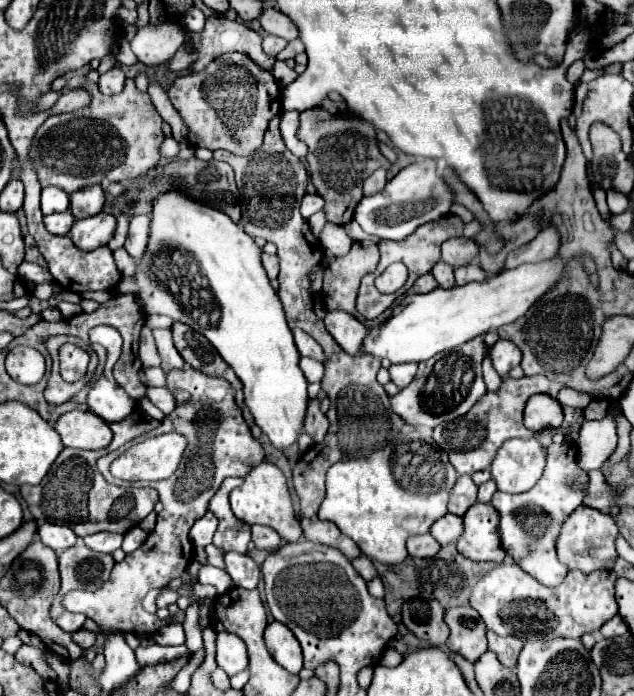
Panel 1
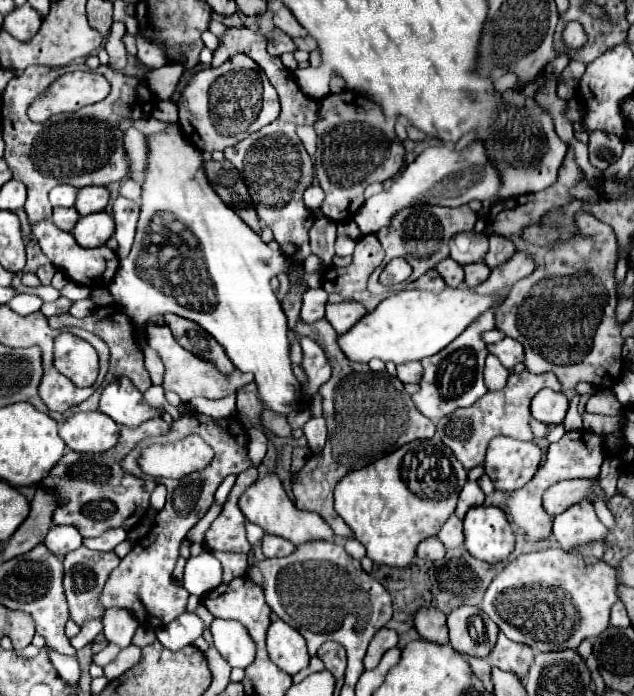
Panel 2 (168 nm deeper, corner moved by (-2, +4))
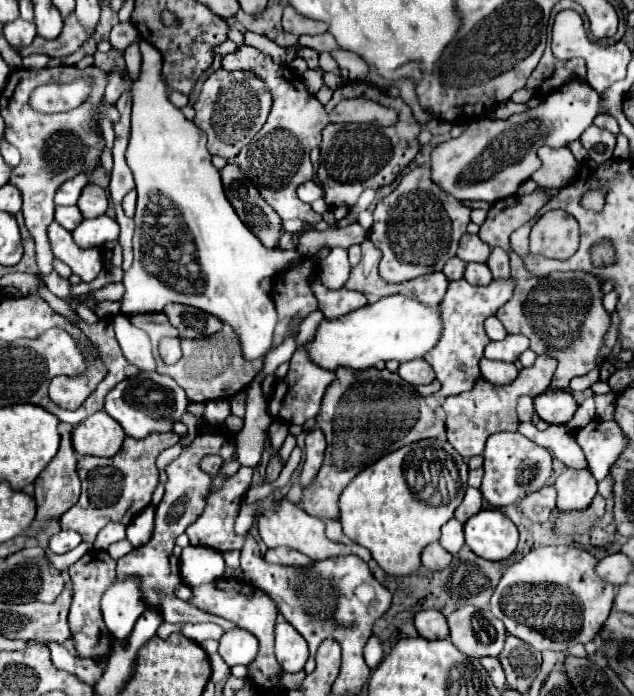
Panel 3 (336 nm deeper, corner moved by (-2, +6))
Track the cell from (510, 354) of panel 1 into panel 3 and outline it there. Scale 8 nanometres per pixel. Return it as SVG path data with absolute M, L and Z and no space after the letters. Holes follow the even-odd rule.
M508 334L500 342L490 342L486 346L486 358L490 360L502 360L502 362L516 362L520 354L528 348L528 338L518 334Z

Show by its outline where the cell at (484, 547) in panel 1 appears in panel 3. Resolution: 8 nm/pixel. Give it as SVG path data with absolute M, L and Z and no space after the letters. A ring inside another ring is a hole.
M482 510L464 524L466 544L484 560L506 560L518 544L518 530L500 510Z

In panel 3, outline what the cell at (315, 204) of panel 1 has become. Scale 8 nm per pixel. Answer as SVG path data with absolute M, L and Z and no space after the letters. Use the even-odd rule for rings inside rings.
M308 180L308 182L304 182L300 188L298 188L298 198L302 200L302 202L314 202L314 200L318 200L318 198L322 198L322 188L320 188L320 184L316 184L316 182L312 182L312 180Z

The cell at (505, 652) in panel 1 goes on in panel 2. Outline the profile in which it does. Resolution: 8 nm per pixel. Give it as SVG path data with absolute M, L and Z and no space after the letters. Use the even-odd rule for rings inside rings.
M500 632L498 642L496 642L494 650L490 652L490 660L494 666L498 666L502 670L510 670L518 678L524 678L534 660L534 650L526 644L516 644L516 642L508 640Z

